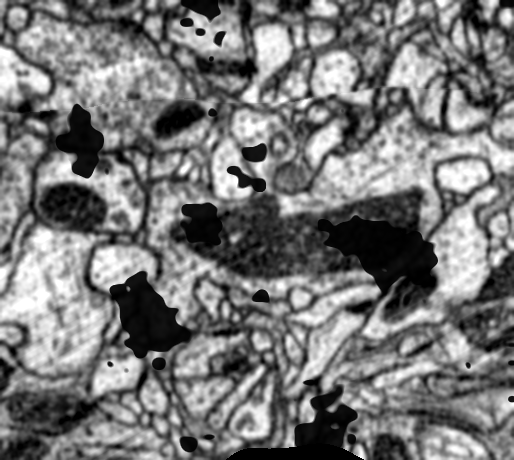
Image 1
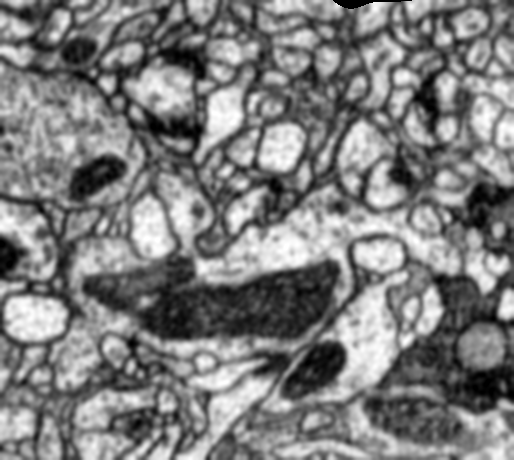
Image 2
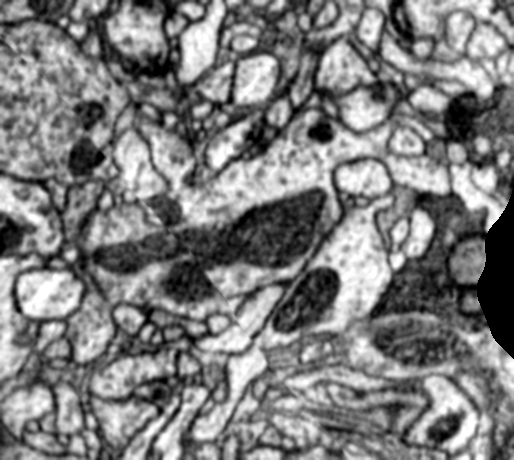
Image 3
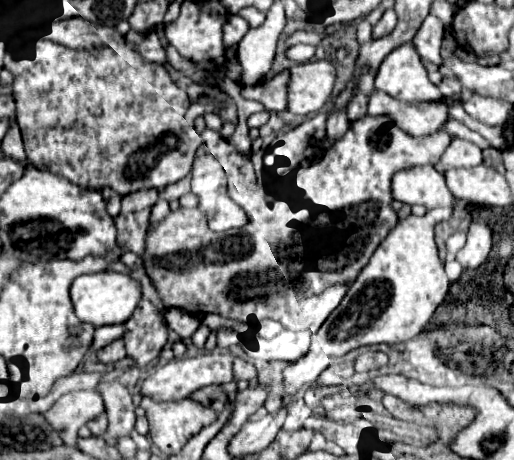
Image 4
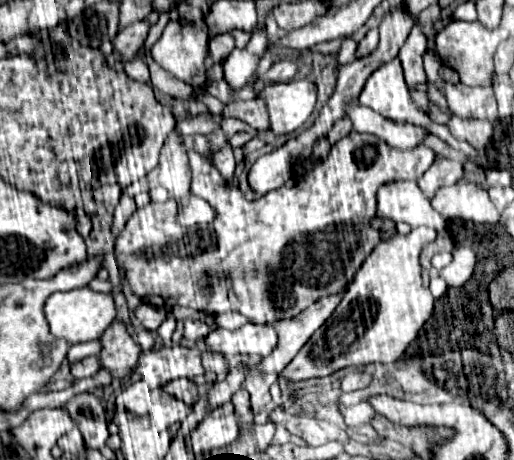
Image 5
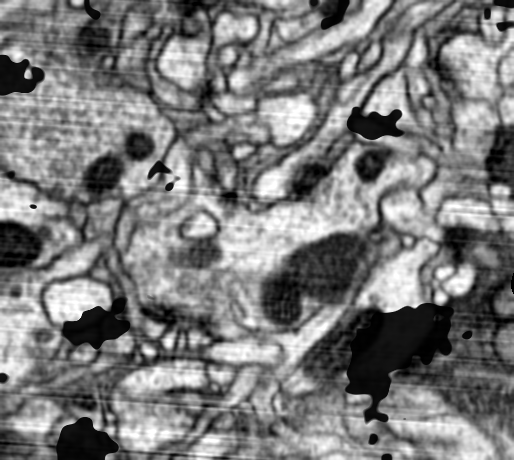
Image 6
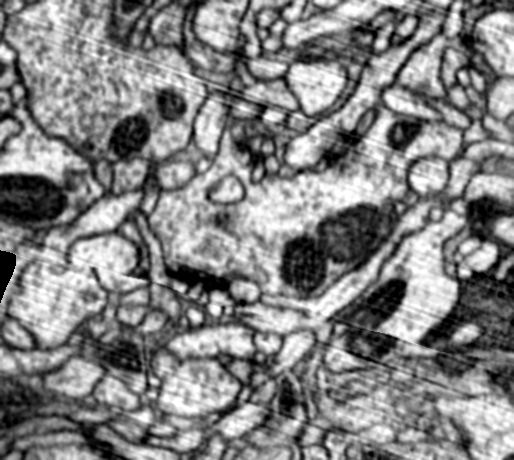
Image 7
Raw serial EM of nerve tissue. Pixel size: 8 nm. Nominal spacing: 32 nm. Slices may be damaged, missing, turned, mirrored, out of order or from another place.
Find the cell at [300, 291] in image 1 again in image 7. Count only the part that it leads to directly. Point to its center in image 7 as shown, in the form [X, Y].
[243, 291]

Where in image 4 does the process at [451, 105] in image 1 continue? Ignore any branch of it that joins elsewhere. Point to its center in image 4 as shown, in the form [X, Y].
[421, 120]

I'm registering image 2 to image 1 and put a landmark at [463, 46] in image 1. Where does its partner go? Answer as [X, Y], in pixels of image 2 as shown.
[414, 129]

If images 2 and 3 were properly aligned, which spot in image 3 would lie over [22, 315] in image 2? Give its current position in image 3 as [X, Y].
[33, 292]

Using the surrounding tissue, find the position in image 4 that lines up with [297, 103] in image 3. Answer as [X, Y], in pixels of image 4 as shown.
[356, 110]

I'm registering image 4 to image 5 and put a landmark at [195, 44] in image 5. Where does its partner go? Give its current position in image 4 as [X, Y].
[211, 26]

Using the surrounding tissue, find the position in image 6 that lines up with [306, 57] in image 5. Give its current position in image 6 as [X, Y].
[309, 69]

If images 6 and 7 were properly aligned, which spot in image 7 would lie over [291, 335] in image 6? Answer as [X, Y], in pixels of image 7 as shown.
[313, 302]

